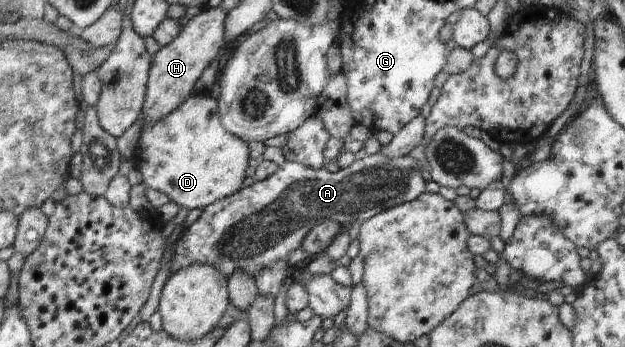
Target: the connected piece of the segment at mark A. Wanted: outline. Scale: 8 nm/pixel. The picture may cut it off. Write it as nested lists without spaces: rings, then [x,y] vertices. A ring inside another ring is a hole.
[[[381,152],[366,155],[363,160],[355,160],[348,168],[333,173],[287,162],[279,166],[271,177],[256,180],[251,186],[241,188],[233,195],[202,209],[199,218],[175,241],[170,275],[191,264],[203,264],[217,269],[227,279],[237,271],[255,277],[257,272],[274,263],[288,263],[289,253],[302,247],[303,240],[316,225],[324,221],[336,221],[343,227],[350,227],[355,221],[364,222],[382,211],[419,197],[425,192],[426,181],[421,176],[422,170],[415,169],[417,164],[417,160],[411,156],[388,158]]]

